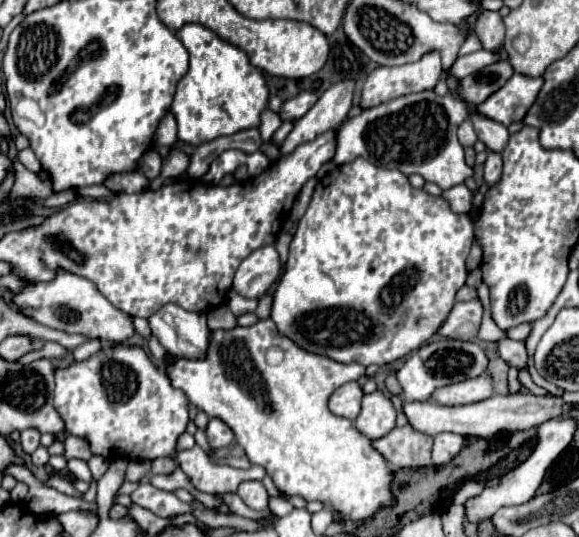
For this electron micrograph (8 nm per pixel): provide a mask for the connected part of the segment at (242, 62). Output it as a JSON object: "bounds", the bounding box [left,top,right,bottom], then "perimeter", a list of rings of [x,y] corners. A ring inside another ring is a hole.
{"bounds":[171,24,269,146],"perimeter":[[[187,24],[175,34],[189,52],[189,70],[179,80],[171,106],[177,120],[177,138],[197,146],[219,136],[259,128],[261,114],[269,106],[269,86],[261,70],[251,64],[249,56],[199,24]]]}

